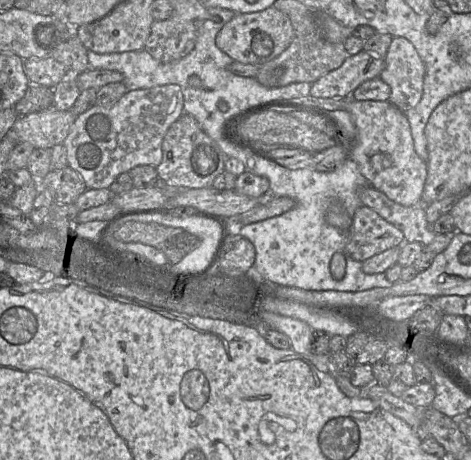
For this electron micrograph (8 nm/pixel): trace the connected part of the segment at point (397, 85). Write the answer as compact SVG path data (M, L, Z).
M394 36L385 56L386 66L379 78L391 88L389 102L405 112L421 100L425 64L413 44Z

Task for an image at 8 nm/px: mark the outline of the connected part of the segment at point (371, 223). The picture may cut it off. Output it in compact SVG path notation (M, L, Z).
M361 206L352 218L344 255L363 262L390 248L401 247L405 242L402 231L373 209Z

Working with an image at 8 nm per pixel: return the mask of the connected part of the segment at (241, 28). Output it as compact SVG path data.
M271 6L260 12L236 14L216 36L217 47L234 61L262 65L285 51L294 39L289 17Z

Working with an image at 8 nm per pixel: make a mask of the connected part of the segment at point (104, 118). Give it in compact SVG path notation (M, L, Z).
M175 84L127 91L111 108L95 105L78 115L62 143L67 151L68 166L83 179L87 189L109 188L122 173L136 166L157 167L162 161L162 141L170 126L184 114L184 98Z

